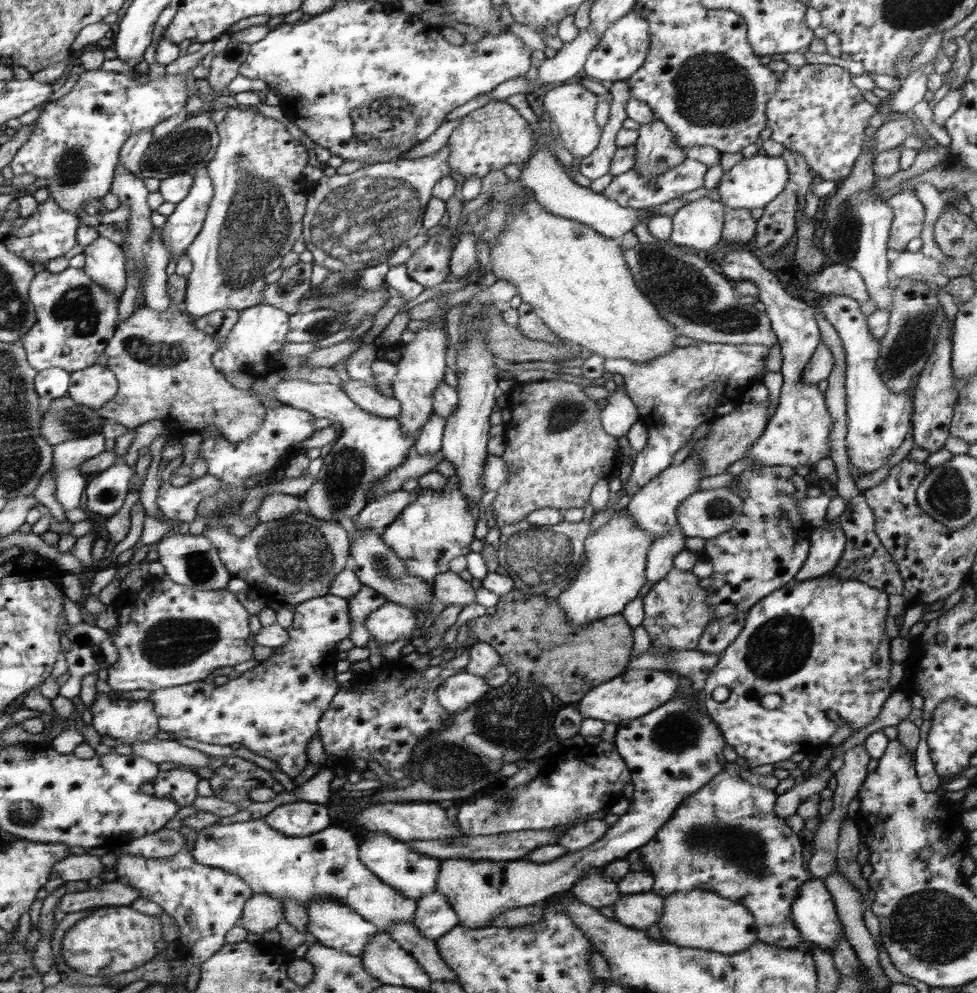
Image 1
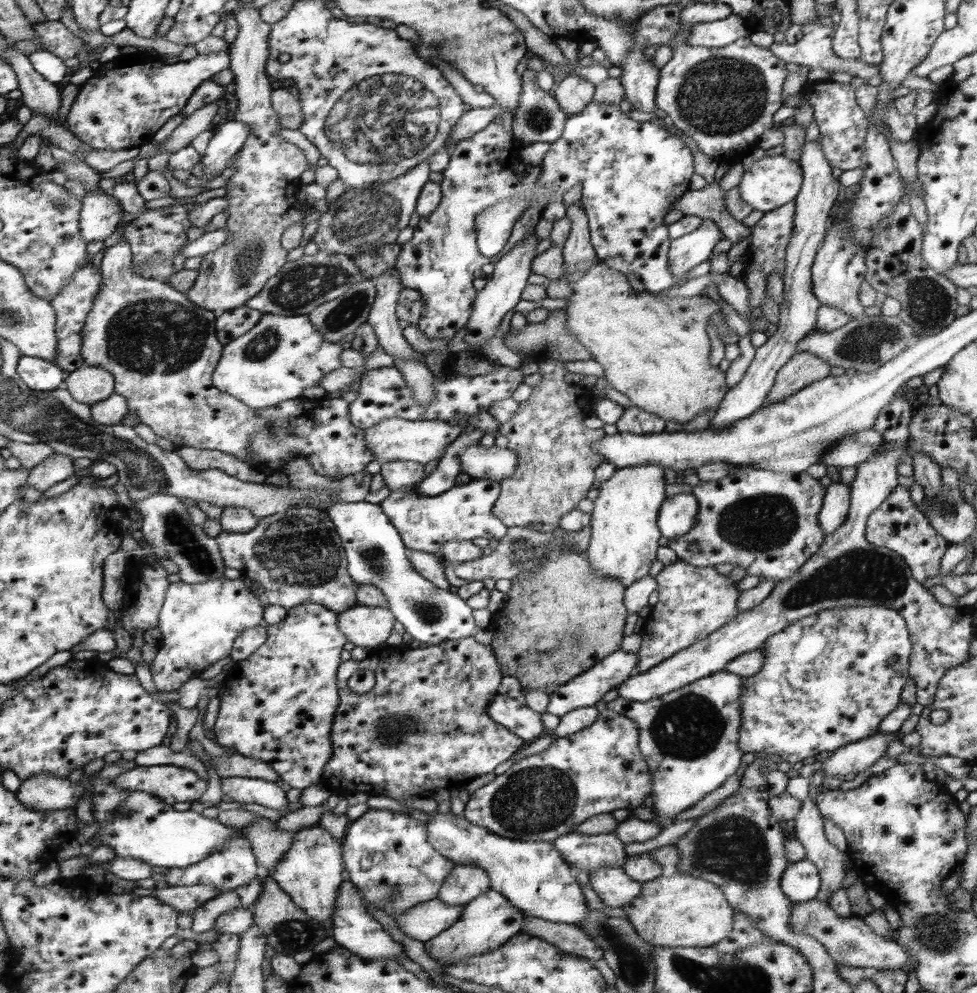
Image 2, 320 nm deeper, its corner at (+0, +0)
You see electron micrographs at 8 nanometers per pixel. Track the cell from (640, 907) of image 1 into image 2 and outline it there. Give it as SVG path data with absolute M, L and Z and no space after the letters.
M602 866L590 874L590 886L606 907L622 908L630 904L640 892L642 884L633 880L623 868Z

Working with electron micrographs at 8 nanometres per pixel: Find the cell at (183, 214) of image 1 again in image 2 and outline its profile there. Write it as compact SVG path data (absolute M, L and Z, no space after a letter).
M231 118L217 125L217 129L208 143L208 148L201 157L204 172L208 179L214 179L226 168L228 160L238 154L249 137L251 128L243 122Z

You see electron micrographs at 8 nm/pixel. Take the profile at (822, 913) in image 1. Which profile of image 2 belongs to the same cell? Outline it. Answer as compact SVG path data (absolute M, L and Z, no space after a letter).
M808 860L790 863L780 880L782 893L796 904L816 899L821 889L818 868Z

